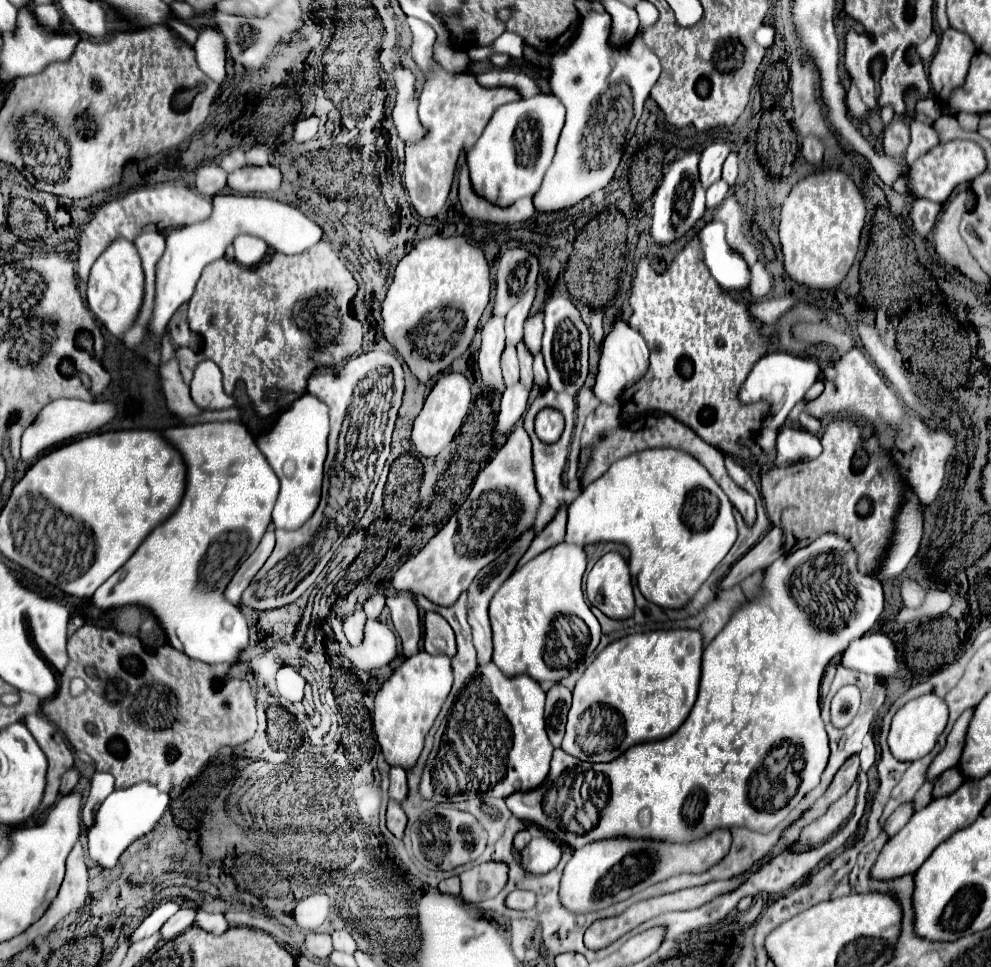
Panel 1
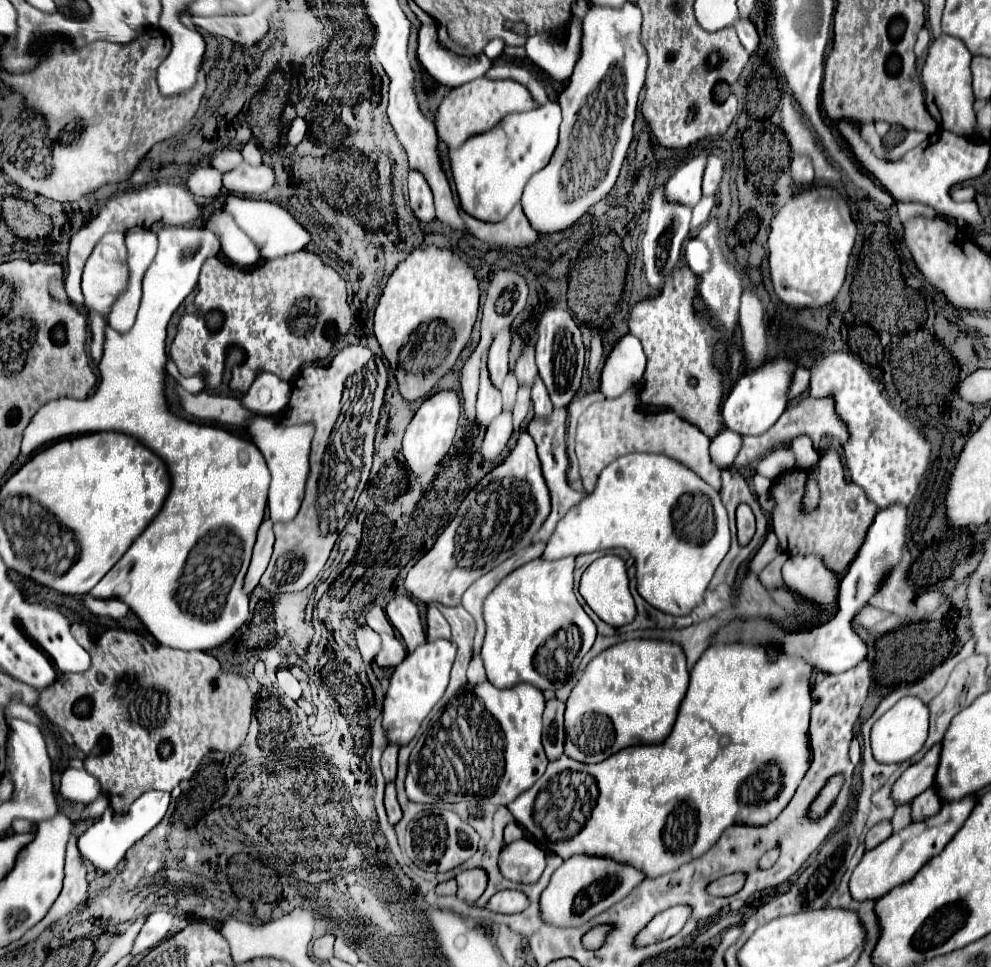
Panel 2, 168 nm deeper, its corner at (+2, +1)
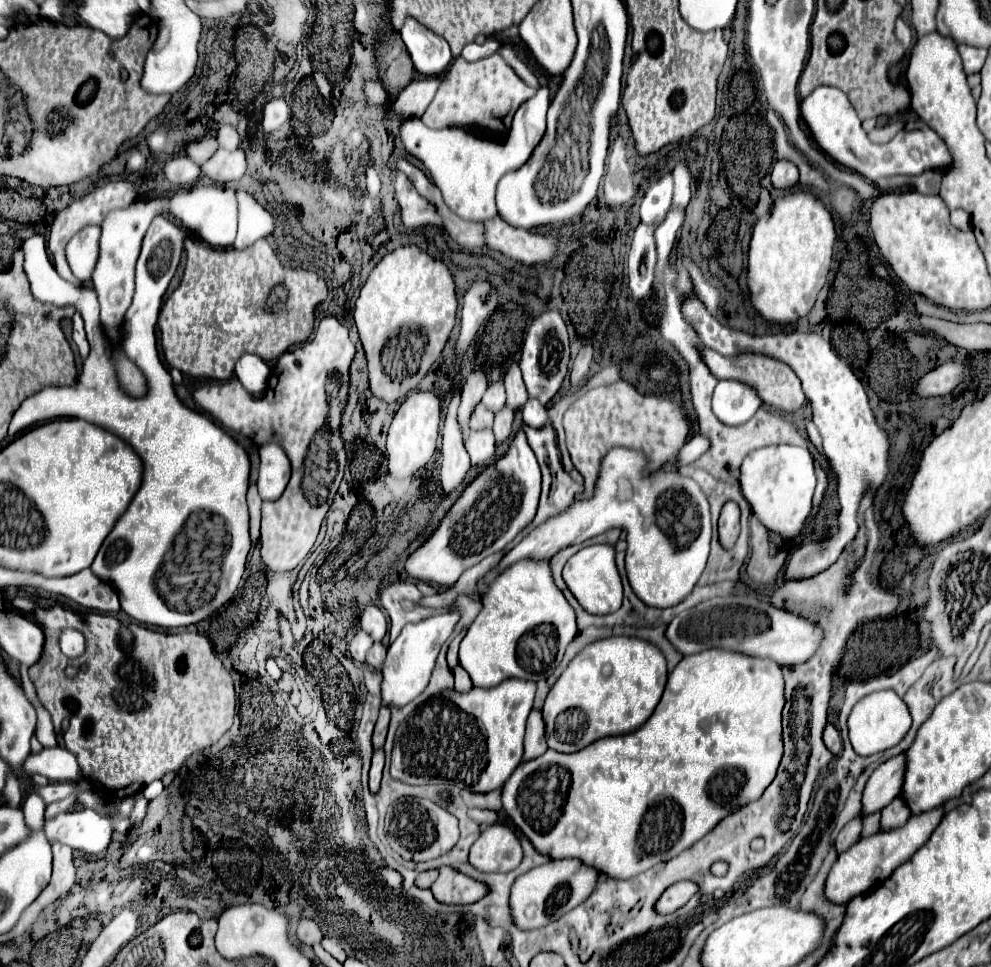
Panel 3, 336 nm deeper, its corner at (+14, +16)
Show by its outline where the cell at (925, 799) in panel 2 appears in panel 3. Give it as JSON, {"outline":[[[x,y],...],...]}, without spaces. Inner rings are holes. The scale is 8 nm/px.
{"outline":[[[902,798],[892,800],[884,810],[882,810],[882,818],[880,818],[880,830],[894,830],[906,824],[906,820],[910,818],[910,810],[906,806],[906,802]]]}

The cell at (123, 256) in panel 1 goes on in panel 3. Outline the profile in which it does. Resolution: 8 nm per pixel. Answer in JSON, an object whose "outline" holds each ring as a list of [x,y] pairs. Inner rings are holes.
{"outline":[[[86,226],[80,232],[76,232],[66,244],[68,266],[72,274],[84,284],[90,282],[94,264],[98,260],[98,236],[100,226]]]}

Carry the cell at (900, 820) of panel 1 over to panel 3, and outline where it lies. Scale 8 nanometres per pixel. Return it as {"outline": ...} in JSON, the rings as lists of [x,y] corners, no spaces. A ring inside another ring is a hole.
{"outline":[[[858,816],[858,818],[850,820],[850,822],[840,830],[840,834],[838,834],[838,838],[836,838],[836,844],[834,844],[836,852],[842,854],[842,852],[846,852],[852,844],[856,844],[856,842],[860,840],[860,830],[862,830],[862,818]]]}

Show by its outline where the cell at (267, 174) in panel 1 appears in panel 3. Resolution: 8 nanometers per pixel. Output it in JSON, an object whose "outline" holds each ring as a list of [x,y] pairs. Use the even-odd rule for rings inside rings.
{"outline":[[[214,154],[210,158],[210,166],[208,162],[200,166],[200,172],[206,174],[208,178],[212,178],[214,182],[230,182],[230,180],[240,180],[246,172],[246,162],[244,162],[244,156],[238,156],[238,154]]]}

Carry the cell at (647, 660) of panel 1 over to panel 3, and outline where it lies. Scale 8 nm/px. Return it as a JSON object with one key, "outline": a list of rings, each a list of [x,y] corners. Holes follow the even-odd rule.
{"outline":[[[626,636],[588,644],[550,688],[542,706],[548,748],[572,754],[600,738],[640,728],[660,702],[664,686],[666,660],[654,644]]]}

